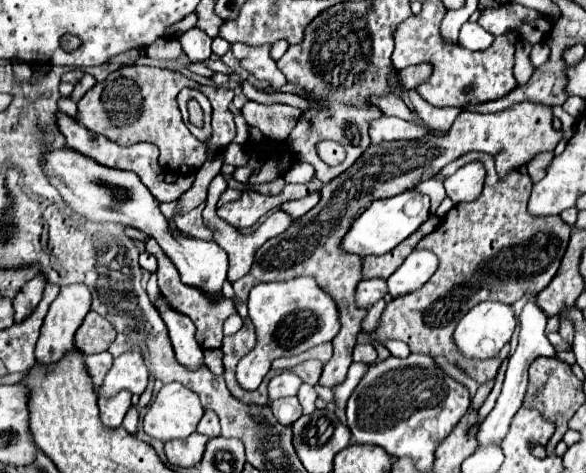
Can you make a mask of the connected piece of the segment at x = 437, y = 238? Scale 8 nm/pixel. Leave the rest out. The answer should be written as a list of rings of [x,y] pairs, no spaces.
[[[472,151],[448,163],[440,175],[449,177],[472,161],[486,165],[486,181],[480,199],[454,205],[436,231],[418,243],[418,249],[428,249],[438,255],[440,267],[424,287],[396,297],[386,305],[380,327],[372,333],[372,337],[380,343],[400,339],[412,353],[426,353],[432,357],[444,355],[478,383],[486,383],[498,373],[498,367],[510,353],[510,345],[502,347],[494,359],[466,359],[452,337],[458,319],[480,301],[514,303],[528,293],[536,295],[542,291],[560,267],[570,239],[570,225],[566,225],[560,217],[530,215],[526,207],[533,188],[530,177],[516,171],[498,177],[492,155]]]

